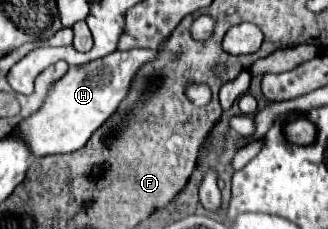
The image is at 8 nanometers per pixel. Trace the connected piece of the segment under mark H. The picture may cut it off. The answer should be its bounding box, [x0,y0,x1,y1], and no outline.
[16,45,162,157]

